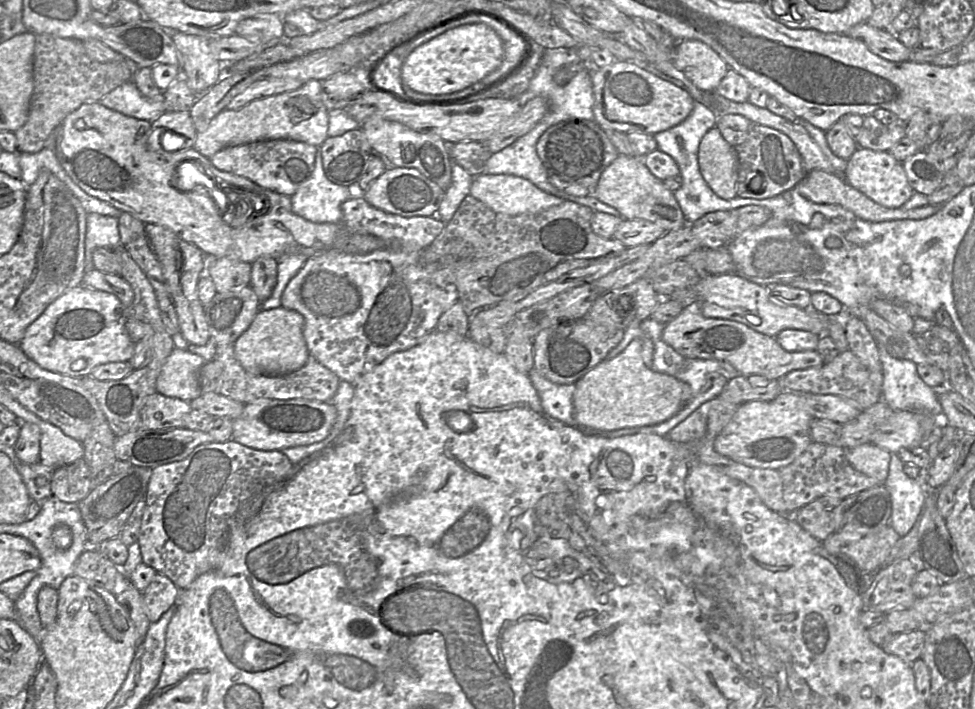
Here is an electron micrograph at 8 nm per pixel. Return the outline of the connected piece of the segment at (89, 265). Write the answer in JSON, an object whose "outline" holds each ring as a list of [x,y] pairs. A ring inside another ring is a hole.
{"outline":[[[87,213],[85,235],[85,272],[95,269],[93,252],[103,247],[114,249],[120,245],[118,219],[98,213]]]}

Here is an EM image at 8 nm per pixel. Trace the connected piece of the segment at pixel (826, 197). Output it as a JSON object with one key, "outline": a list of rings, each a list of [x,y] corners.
{"outline":[[[819,169],[807,173],[806,177],[797,185],[797,191],[800,195],[814,203],[840,205],[851,211],[856,217],[873,223],[900,219],[925,219],[937,213],[944,206],[944,204],[935,204],[911,210],[887,208],[874,202],[865,194],[852,187],[842,176]]]}

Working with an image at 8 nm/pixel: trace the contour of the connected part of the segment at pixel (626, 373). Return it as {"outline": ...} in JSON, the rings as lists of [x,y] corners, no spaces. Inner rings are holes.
{"outline":[[[636,338],[618,356],[605,359],[575,383],[573,406],[576,426],[610,432],[657,425],[676,415],[691,401],[693,393],[687,383],[647,367],[641,352],[642,338]]]}

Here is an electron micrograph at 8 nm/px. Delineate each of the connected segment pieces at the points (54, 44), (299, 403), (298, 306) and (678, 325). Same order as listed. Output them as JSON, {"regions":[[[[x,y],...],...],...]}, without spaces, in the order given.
{"regions":[[[[52,34],[36,35],[34,49],[34,88],[26,123],[15,131],[17,151],[35,153],[45,146],[45,141],[64,118],[83,103],[98,102],[116,87],[133,81],[134,67],[126,58],[113,62],[90,59],[83,41],[62,38]]],[[[295,398],[263,399],[245,404],[242,414],[233,420],[231,439],[250,448],[264,451],[309,445],[324,440],[336,419],[331,402]]],[[[363,196],[341,204],[342,221],[348,230],[384,240],[387,247],[366,254],[349,254],[331,248],[309,257],[288,282],[281,307],[304,317],[303,336],[309,356],[331,370],[340,381],[355,384],[389,355],[421,342],[437,326],[441,315],[458,301],[458,290],[450,268],[440,262],[422,264],[422,253],[443,231],[445,223],[429,216],[403,217],[371,206]]],[[[697,301],[685,306],[675,319],[664,326],[662,339],[674,351],[686,358],[725,361],[743,376],[760,375],[770,380],[777,380],[794,370],[804,370],[824,364],[817,350],[788,352],[779,345],[775,337],[761,334],[742,323],[706,318]]]]}

